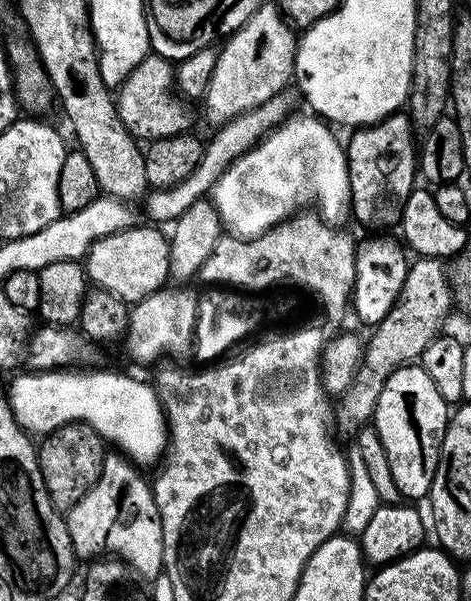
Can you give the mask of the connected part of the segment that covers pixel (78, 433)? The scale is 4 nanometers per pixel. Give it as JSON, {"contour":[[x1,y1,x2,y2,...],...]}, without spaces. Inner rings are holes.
{"contour":[[81,423,66,424,42,441,45,442,40,442,37,461,41,464,43,483,53,506,67,511,79,499,83,499,86,491,99,479,107,452,106,442,96,429]]}

